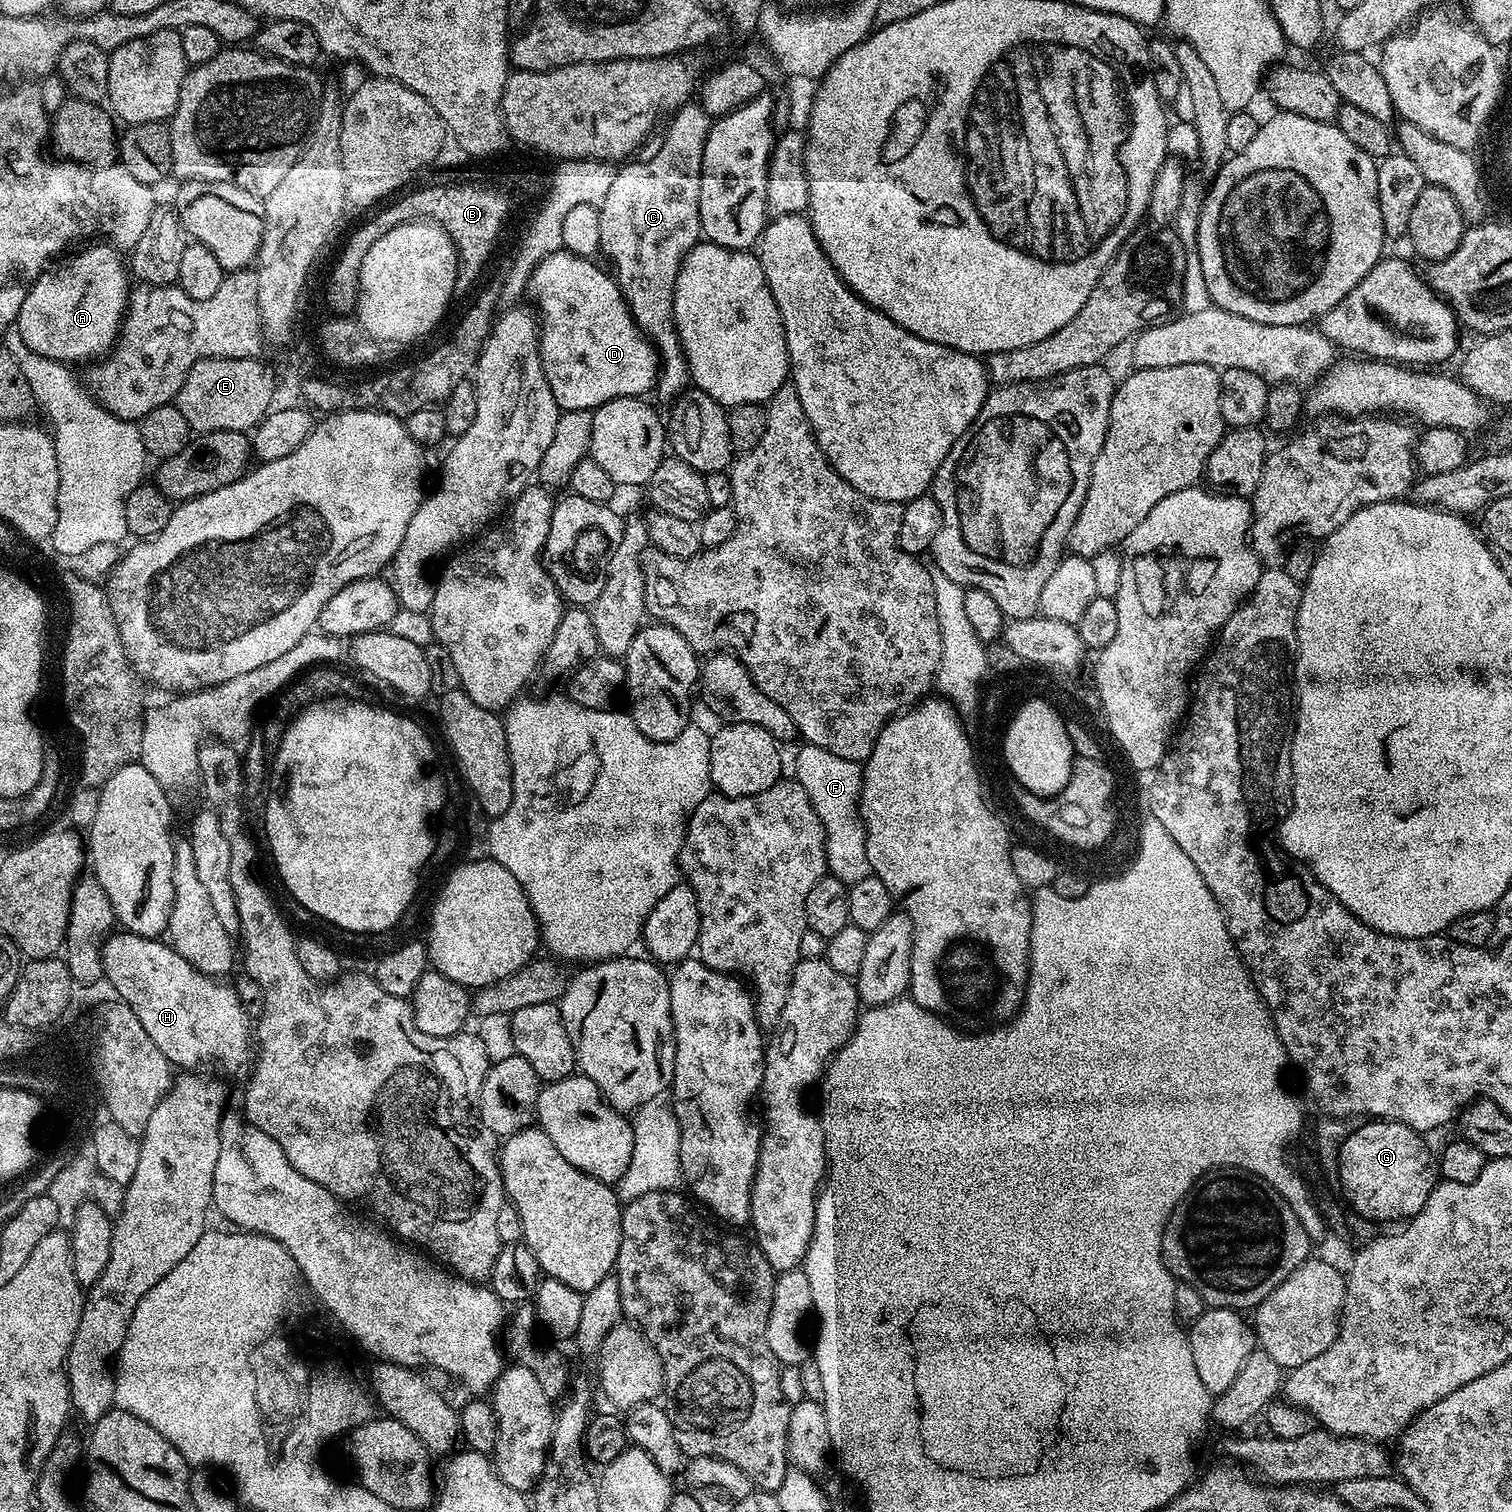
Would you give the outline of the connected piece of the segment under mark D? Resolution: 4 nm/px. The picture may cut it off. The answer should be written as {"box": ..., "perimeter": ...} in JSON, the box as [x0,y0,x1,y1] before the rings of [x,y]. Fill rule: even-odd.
{"box":[527,251,660,412],"perimeter":[[[568,251],[555,252],[543,260],[528,279],[527,289],[530,296],[532,294],[536,299],[534,308],[539,321],[541,366],[557,406],[566,412],[587,412],[618,398],[647,397],[647,392],[651,393],[655,389],[656,378],[660,374],[660,361],[652,341],[637,326],[615,279],[607,271],[604,273],[598,265],[591,264],[587,255],[575,256]]]}

